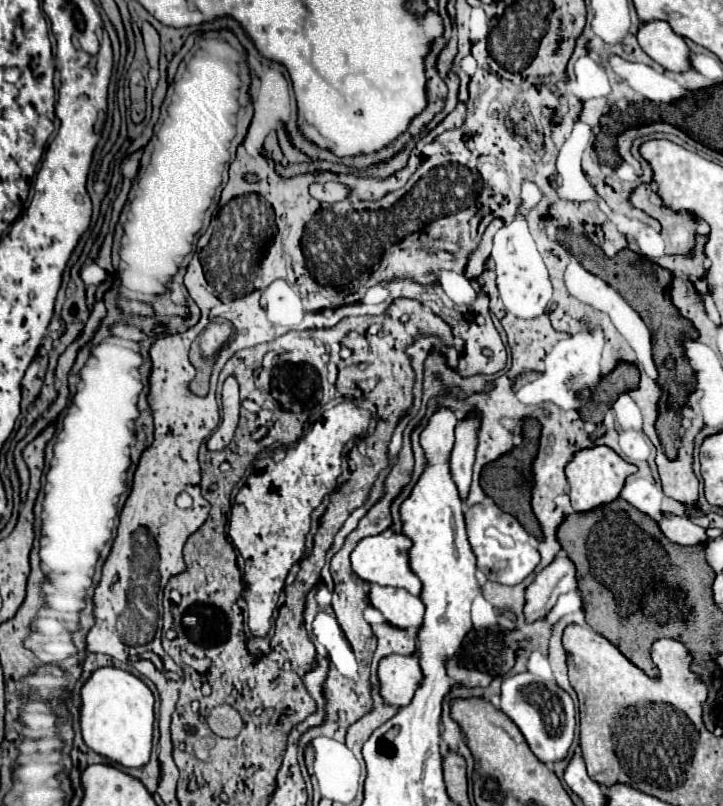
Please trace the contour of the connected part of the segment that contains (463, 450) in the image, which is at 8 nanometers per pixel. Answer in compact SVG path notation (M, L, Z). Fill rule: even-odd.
M470 413L468 419L462 419L456 425L456 443L450 455L450 471L452 471L452 481L456 483L462 501L466 501L470 493L478 427L480 423L478 423L476 413Z

